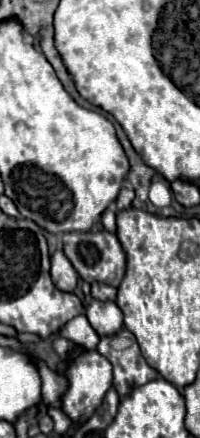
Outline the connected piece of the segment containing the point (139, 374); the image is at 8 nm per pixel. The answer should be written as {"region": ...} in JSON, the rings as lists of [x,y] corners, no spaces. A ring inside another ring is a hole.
{"region":[[[122,328],[114,336],[100,338],[100,344],[96,350],[112,362],[114,388],[120,398],[130,394],[130,390],[134,390],[134,386],[144,386],[146,382],[152,382],[154,378],[160,376],[142,358],[134,334],[126,328]]]}

